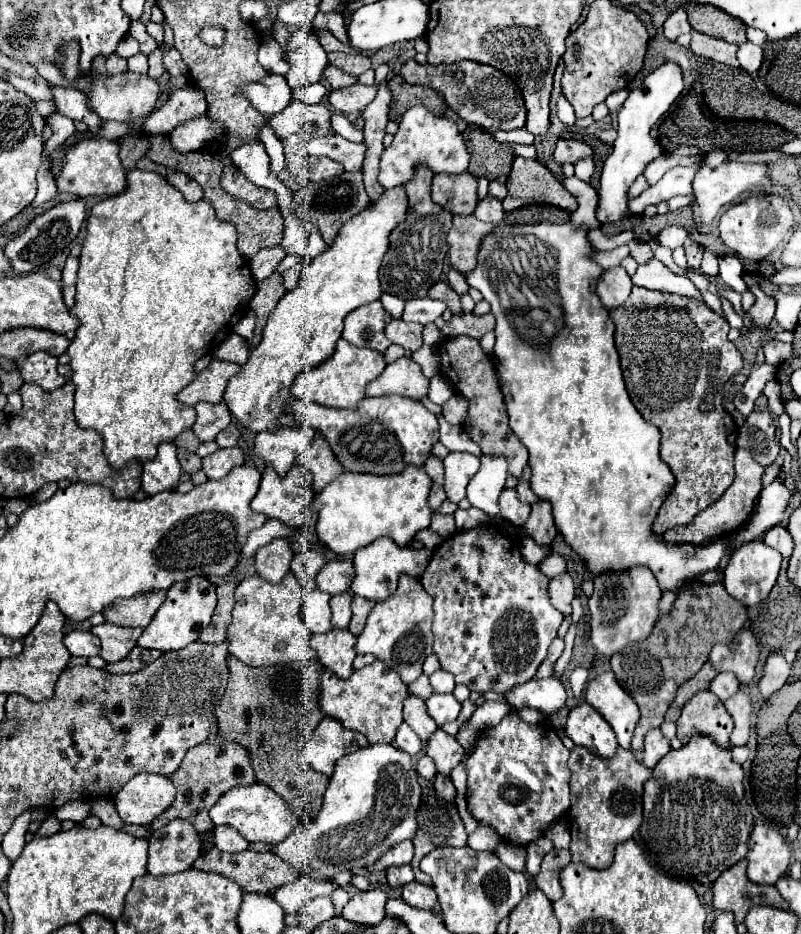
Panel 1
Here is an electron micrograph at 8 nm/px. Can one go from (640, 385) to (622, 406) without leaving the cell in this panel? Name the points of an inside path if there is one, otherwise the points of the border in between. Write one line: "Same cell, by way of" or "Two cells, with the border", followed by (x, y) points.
Two cells, with the border (614, 338), (620, 356), (622, 375), (629, 396), (635, 408), (641, 413), (641, 416), (647, 422), (659, 428), (661, 433), (660, 446)

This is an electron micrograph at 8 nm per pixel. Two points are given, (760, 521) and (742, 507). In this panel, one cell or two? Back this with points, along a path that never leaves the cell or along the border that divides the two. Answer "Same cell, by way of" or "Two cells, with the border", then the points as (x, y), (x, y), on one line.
Two cells, with the border (724, 538), (740, 529), (740, 527), (744, 527), (750, 520), (752, 513), (754, 513), (754, 505), (756, 505), (762, 488)

